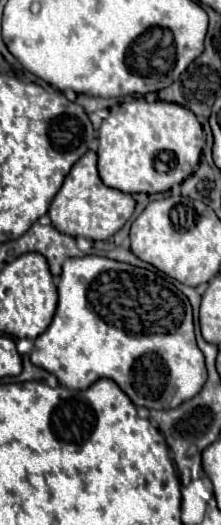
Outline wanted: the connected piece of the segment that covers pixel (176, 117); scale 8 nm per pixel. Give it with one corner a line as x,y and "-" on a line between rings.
133,98
113,106
103,120
99,128
97,170
103,184
127,194
167,192
195,172
203,146
203,128
191,110
161,100
149,104

